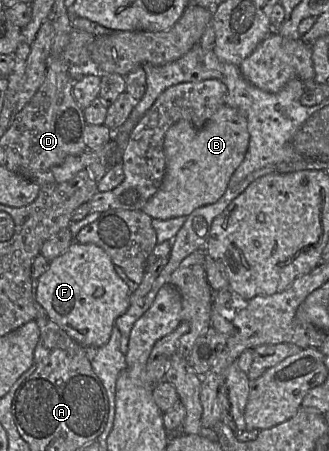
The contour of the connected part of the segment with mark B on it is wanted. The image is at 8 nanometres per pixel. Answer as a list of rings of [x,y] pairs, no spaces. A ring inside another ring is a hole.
[[[227,105],[219,107],[200,129],[187,120],[174,123],[164,136],[165,176],[158,191],[142,211],[152,219],[168,220],[187,217],[197,208],[216,203],[225,193],[232,174],[242,163],[248,144],[246,118],[238,109]]]

